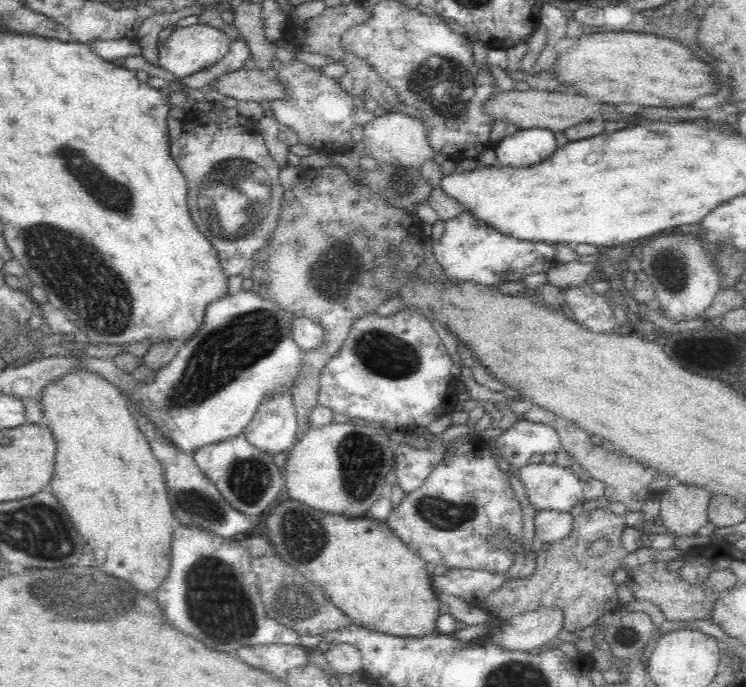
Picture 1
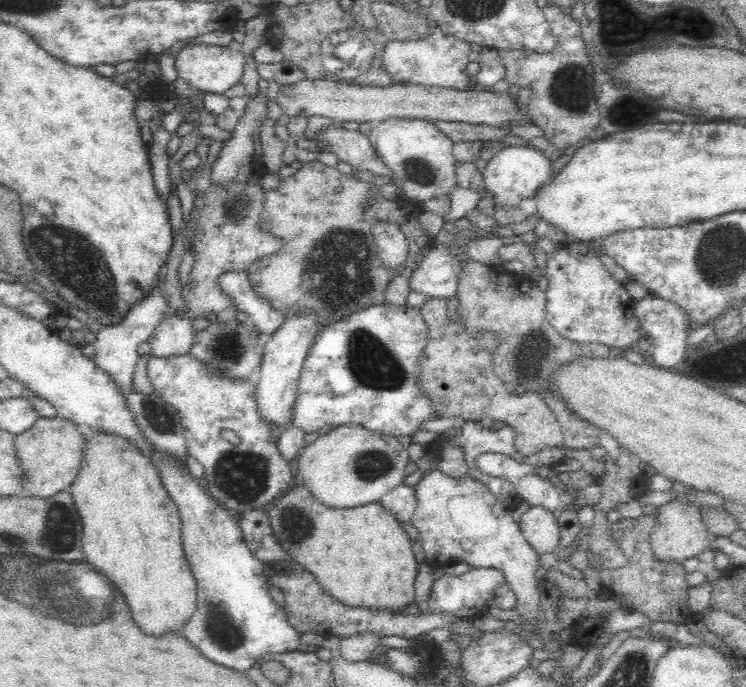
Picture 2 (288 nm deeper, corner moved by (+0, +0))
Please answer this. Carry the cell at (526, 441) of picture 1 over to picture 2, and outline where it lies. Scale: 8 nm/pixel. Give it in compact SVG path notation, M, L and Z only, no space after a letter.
M480 420L466 422L460 430L448 430L446 434L438 434L438 438L436 438L432 444L426 444L426 454L430 454L432 458L436 458L436 456L440 454L444 442L458 442L458 444L464 448L466 464L468 464L468 474L474 476L476 480L488 484L490 492L492 492L498 500L502 500L502 502L510 502L510 498L516 494L516 486L514 486L512 482L504 480L504 478L494 478L494 476L484 474L484 472L476 466L478 456L482 456L482 454L504 454L504 456L508 456L508 458L512 458L512 460L516 460L516 462L520 462L520 464L526 462L526 464L532 464L532 466L550 466L550 468L552 468L554 464L558 464L558 462L564 460L564 452L562 452L560 448L542 448L542 450L536 452L534 456L522 456L522 454L516 450L516 430L512 430L512 428L506 426L506 424L498 424L494 430L490 430L490 428L484 428Z

